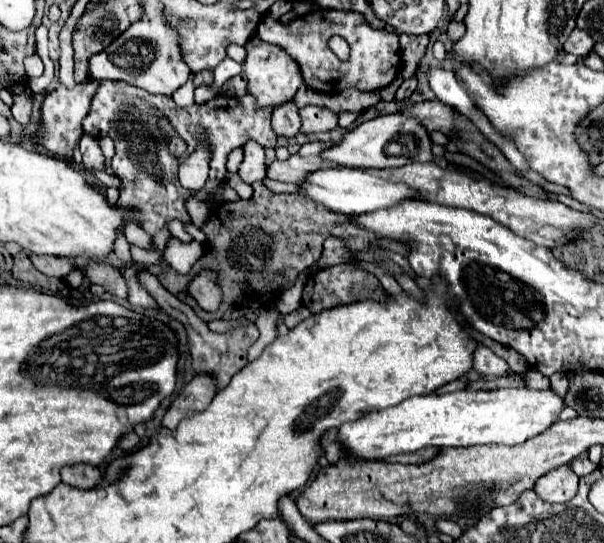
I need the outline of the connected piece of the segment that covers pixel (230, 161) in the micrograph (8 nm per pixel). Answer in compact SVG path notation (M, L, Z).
M236 148L228 155L226 168L229 172L236 173L244 159L243 148Z

